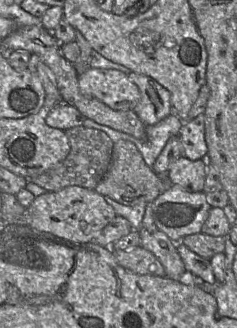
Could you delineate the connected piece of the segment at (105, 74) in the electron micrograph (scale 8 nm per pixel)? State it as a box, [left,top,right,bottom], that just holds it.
[79,67,140,110]

